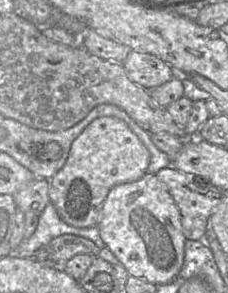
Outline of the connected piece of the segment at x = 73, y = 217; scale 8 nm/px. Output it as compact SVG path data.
M116 117L93 120L73 141L65 165L49 180L49 199L59 217L77 228L94 227L109 191L147 173L150 152L128 125Z

